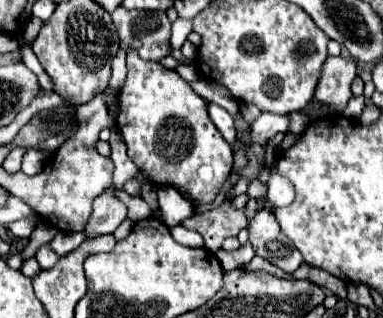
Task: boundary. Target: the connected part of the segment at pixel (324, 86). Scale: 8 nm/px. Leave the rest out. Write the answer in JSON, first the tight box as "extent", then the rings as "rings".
{"extent":[313,57,357,113],"rings":[[[329,57],[323,63],[313,97],[323,105],[335,107],[337,113],[343,113],[347,101],[353,97],[351,83],[355,77],[357,77],[357,63],[353,59]]]}

